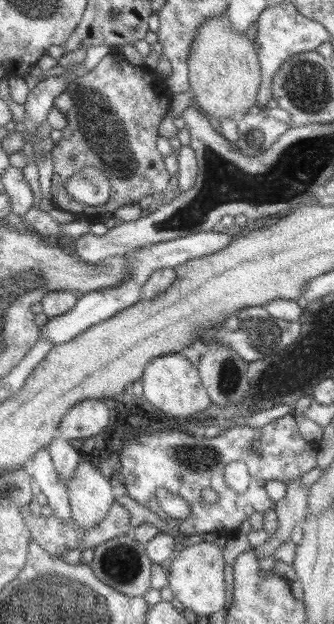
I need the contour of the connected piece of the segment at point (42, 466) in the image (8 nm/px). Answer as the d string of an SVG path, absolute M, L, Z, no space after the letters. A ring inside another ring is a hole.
M46 448L37 450L31 456L32 462L32 481L35 491L40 492L47 500L47 506L51 508L51 515L65 522L70 518L70 508L67 498L66 484L57 478L53 472L49 453Z

